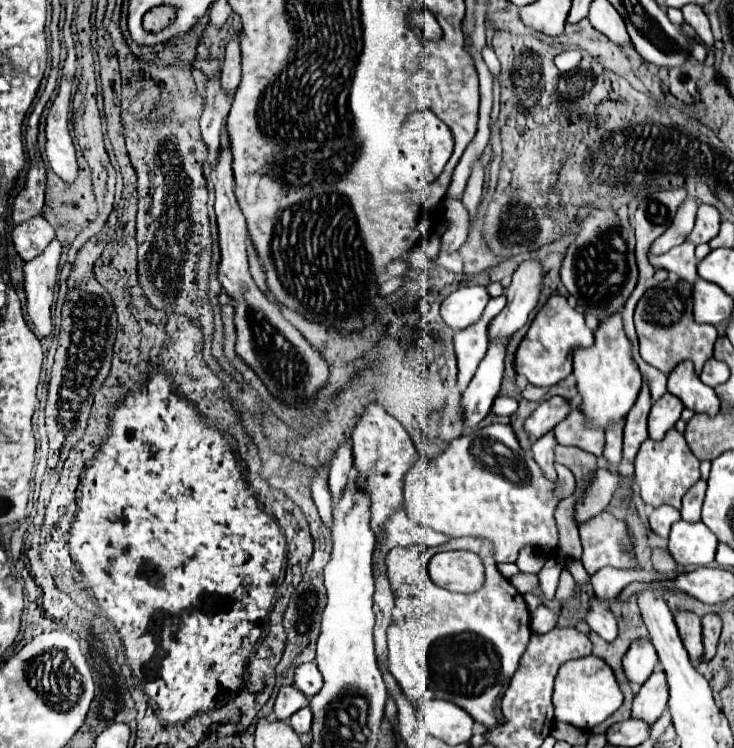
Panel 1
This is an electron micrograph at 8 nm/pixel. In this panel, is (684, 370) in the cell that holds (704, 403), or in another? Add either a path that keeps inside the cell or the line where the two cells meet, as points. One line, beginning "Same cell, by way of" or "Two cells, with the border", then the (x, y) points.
Same cell, by way of (694, 386)

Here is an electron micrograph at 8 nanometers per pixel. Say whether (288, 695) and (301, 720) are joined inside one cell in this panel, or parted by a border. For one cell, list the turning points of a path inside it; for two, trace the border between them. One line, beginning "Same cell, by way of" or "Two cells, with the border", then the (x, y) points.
Two cells, with the border (288, 721), (288, 719), (291, 716), (293, 716), (293, 714), (295, 714), (297, 710), (301, 710), (301, 708), (305, 708), (305, 706), (309, 705)

